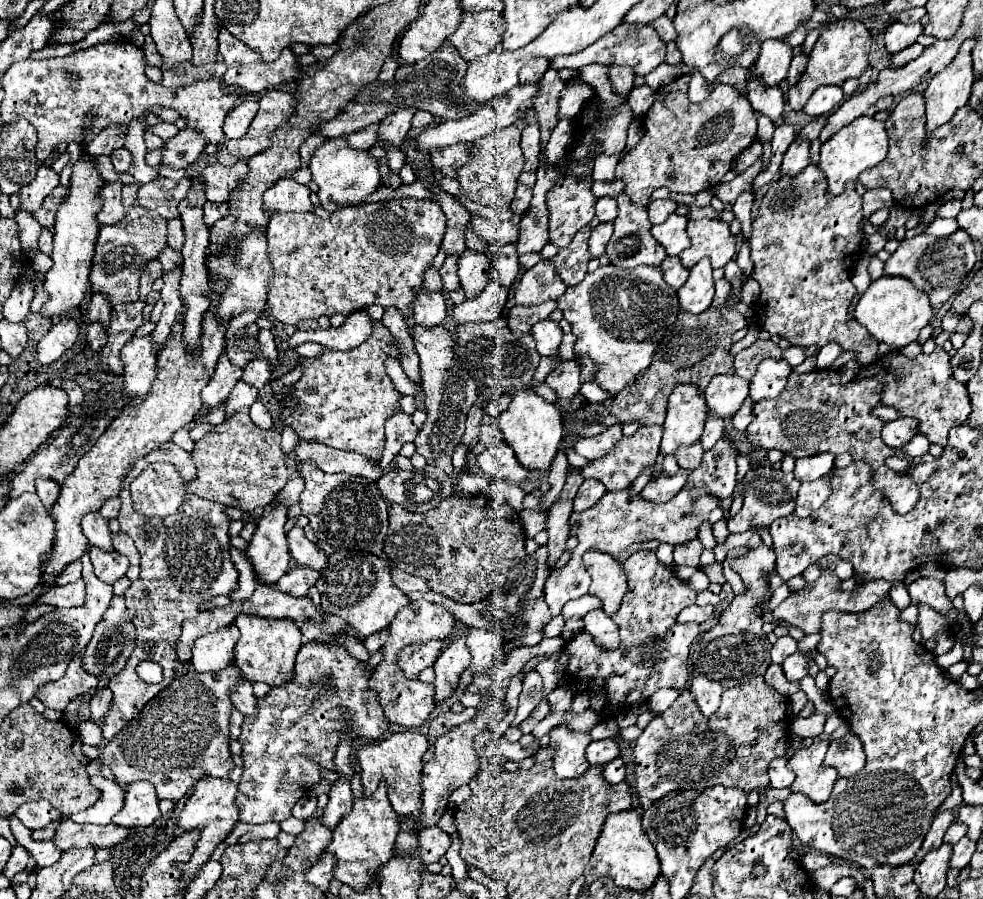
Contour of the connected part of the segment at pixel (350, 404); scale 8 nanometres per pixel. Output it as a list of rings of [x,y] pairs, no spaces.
[[[374,320],[372,324],[374,324],[374,330],[370,338],[348,352],[336,352],[336,350],[324,348],[322,354],[316,358],[298,358],[296,366],[302,368],[302,376],[288,392],[288,398],[294,402],[294,406],[286,404],[282,408],[282,424],[292,428],[302,440],[322,442],[338,450],[352,450],[372,460],[380,460],[384,452],[384,422],[390,416],[394,416],[394,412],[400,410],[400,396],[402,396],[390,382],[384,362],[386,358],[400,360],[400,352],[388,328],[380,320]]]

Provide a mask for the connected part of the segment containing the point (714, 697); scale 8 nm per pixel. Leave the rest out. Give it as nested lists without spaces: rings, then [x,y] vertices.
[[[760,544],[758,548],[750,548],[750,552],[746,556],[732,558],[730,568],[742,576],[742,580],[746,584],[746,592],[738,594],[732,600],[732,604],[720,616],[718,624],[698,640],[698,644],[690,656],[690,660],[692,660],[690,690],[694,692],[700,712],[704,716],[712,716],[718,710],[720,694],[724,690],[744,684],[746,680],[752,680],[754,676],[762,676],[766,672],[766,668],[772,664],[770,662],[772,644],[768,642],[766,634],[762,632],[762,624],[764,624],[762,622],[762,604],[764,604],[764,600],[768,602],[768,598],[764,598],[766,592],[770,592],[768,576],[770,576],[770,572],[776,570],[774,550],[766,544]]]

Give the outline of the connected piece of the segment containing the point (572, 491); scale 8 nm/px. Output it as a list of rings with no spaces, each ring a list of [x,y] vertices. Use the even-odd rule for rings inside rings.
[[[578,470],[568,472],[568,480],[562,488],[562,492],[558,494],[556,502],[550,506],[548,510],[548,564],[554,566],[556,560],[562,556],[564,548],[566,548],[566,540],[570,536],[570,526],[568,526],[568,516],[572,512],[572,500],[578,492],[578,486],[582,484],[582,476]]]

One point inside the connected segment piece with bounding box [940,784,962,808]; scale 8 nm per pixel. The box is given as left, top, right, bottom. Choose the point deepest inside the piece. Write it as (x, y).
(954, 800)

